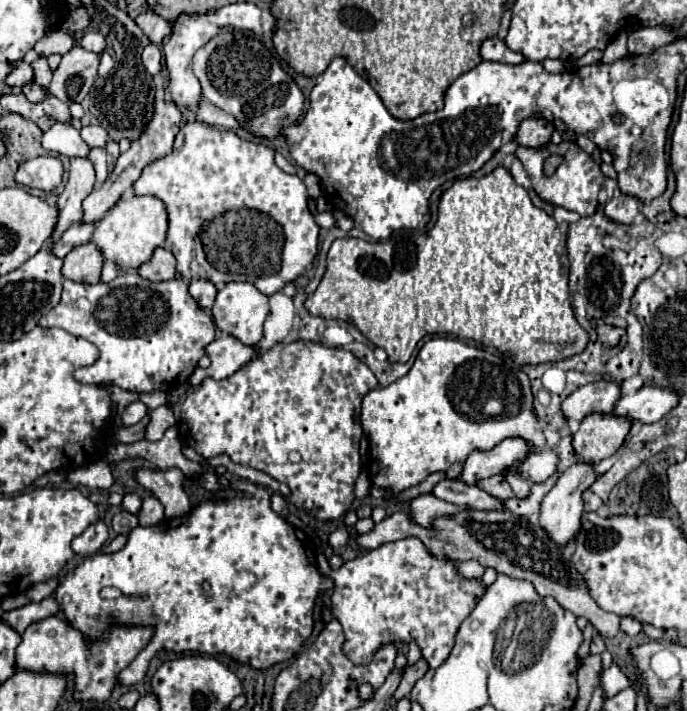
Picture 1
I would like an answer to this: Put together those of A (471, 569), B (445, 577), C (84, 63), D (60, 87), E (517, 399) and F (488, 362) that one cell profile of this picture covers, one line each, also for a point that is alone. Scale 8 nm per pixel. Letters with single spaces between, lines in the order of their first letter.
A
B
C D
E F

